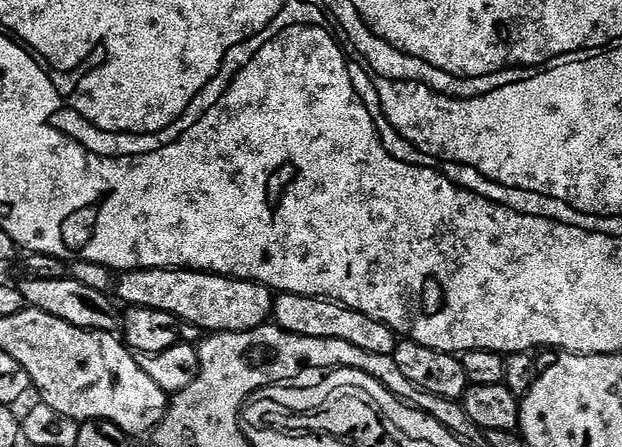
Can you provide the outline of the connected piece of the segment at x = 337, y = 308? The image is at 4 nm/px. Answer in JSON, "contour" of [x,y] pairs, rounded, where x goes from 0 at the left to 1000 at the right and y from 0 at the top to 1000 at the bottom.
{"contour":[[[449,655],[437,676],[437,716],[455,743],[479,747],[492,756],[563,765],[563,774],[576,774],[576,783],[588,783],[588,792],[629,799],[640,767],[637,740],[627,729],[595,711],[595,702],[582,702],[542,673],[524,671],[519,662]]]}

